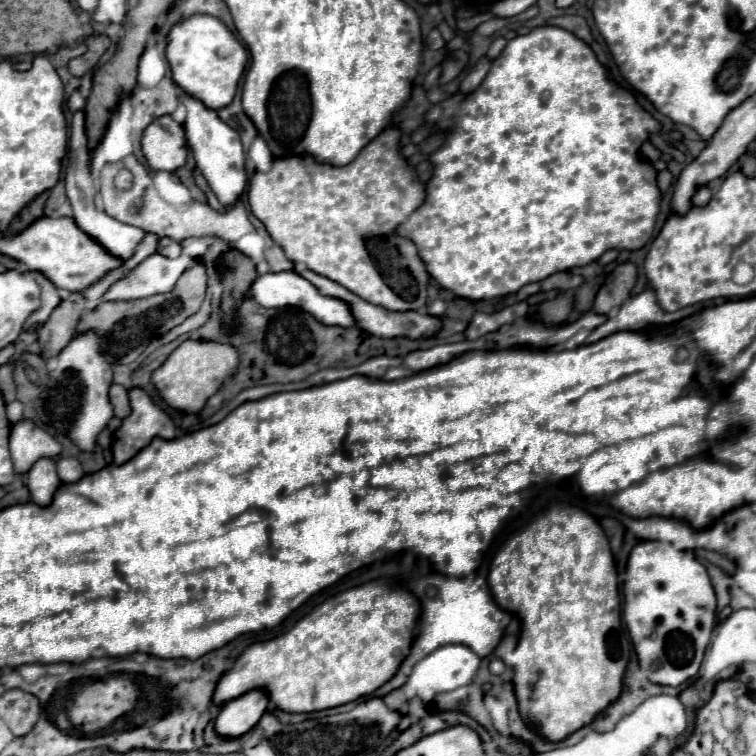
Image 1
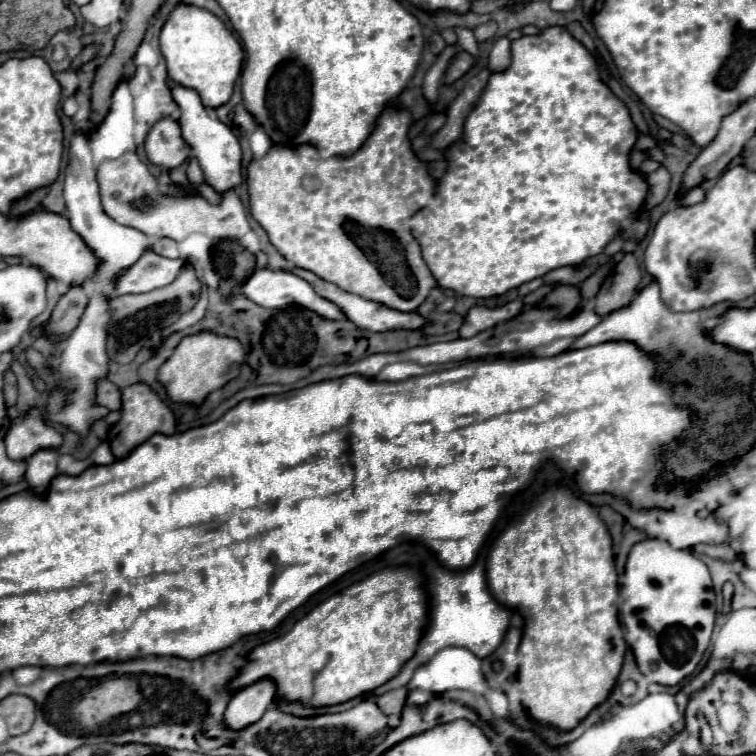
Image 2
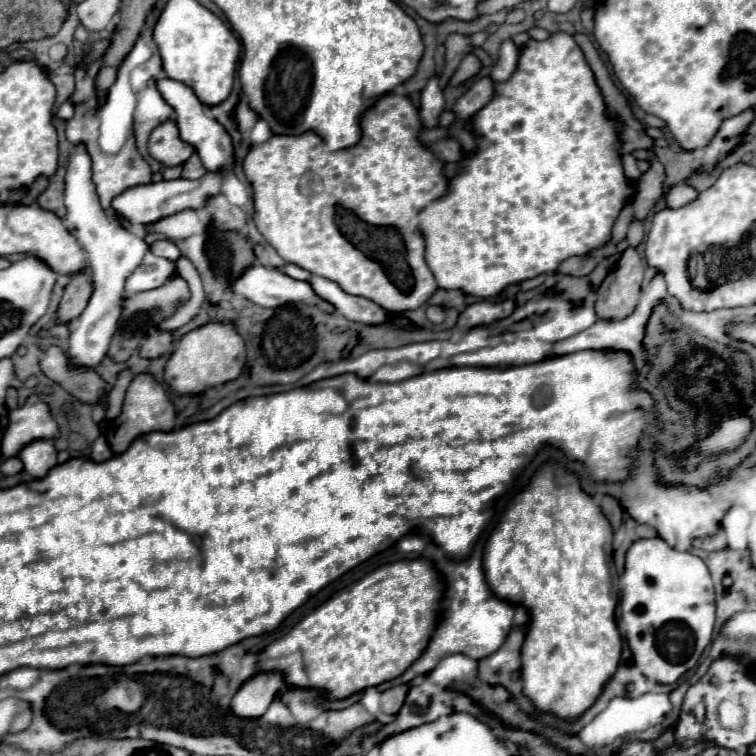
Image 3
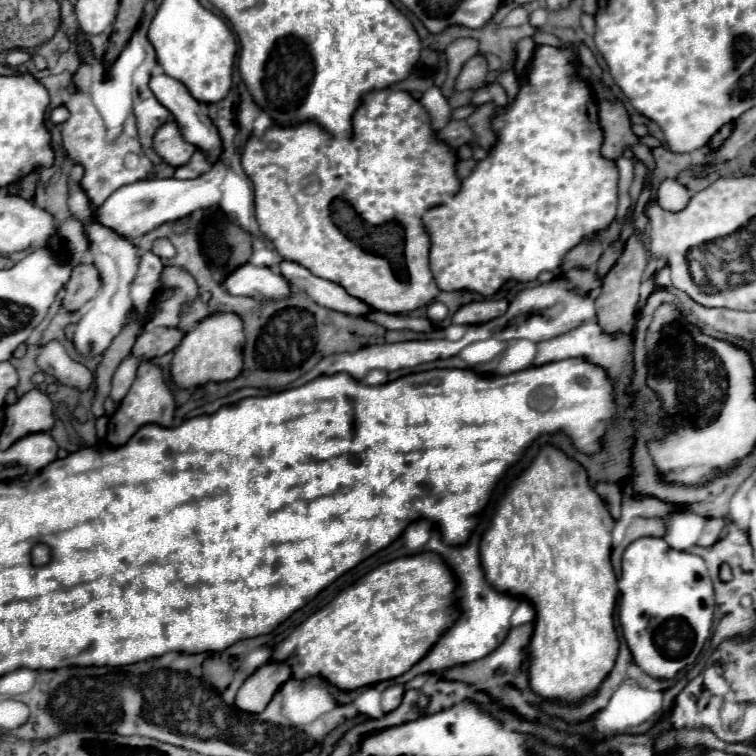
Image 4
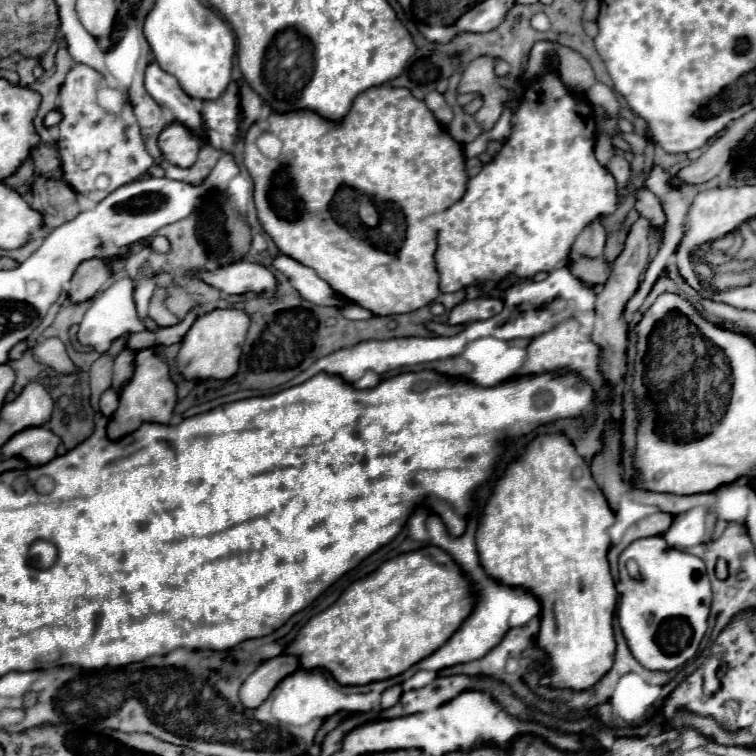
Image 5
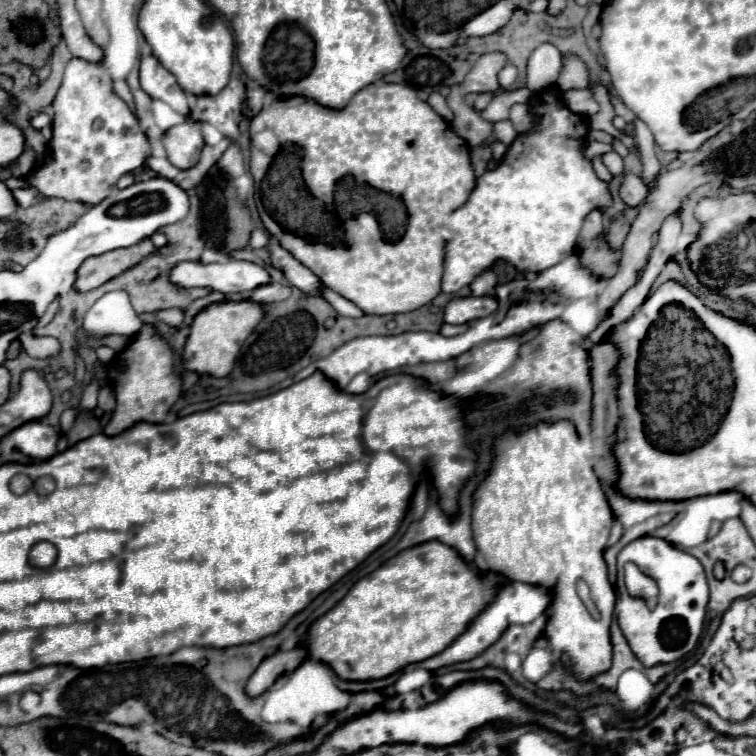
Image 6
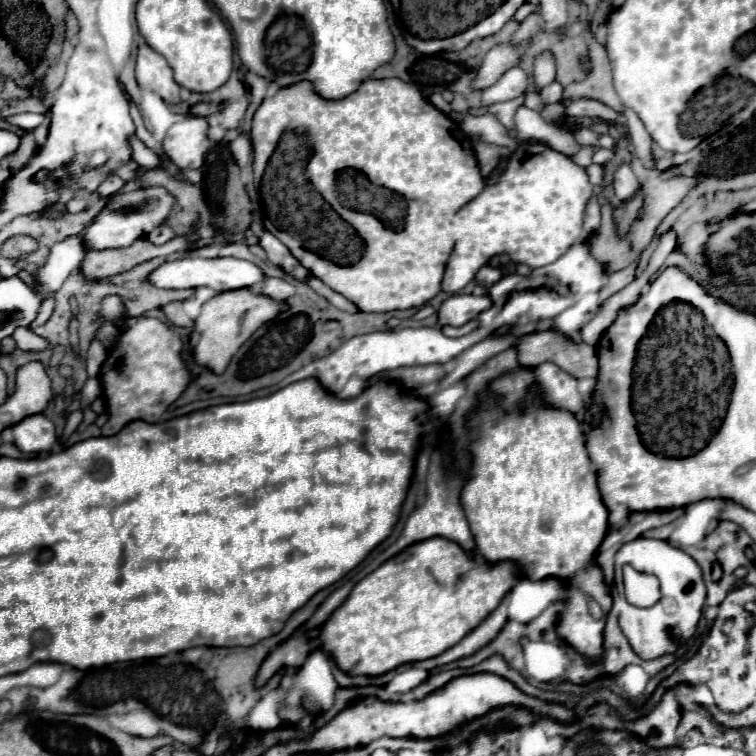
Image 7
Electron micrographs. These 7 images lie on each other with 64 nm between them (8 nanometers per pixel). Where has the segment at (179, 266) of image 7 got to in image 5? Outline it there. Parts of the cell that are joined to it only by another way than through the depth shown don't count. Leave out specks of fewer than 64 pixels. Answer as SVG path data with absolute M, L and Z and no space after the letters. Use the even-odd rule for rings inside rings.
M246 260L232 262L232 266L220 266L216 272L202 272L200 278L230 296L272 292L278 286L276 276L266 266Z

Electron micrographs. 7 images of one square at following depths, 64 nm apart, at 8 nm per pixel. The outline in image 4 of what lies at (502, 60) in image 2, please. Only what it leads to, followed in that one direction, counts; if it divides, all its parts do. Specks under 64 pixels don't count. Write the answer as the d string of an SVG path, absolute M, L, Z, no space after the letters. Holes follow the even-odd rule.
M511 68L501 72L498 83L504 88L508 96L508 102L512 102L519 90L519 82L515 69Z

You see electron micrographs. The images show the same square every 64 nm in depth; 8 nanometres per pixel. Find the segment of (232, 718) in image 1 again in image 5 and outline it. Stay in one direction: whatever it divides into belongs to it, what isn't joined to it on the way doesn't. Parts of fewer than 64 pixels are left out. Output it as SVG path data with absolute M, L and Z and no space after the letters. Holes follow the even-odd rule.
M276 656L272 660L262 662L256 672L252 672L246 682L240 688L240 702L246 708L258 708L270 692L282 682L286 676L294 674L298 670L298 658L296 656Z

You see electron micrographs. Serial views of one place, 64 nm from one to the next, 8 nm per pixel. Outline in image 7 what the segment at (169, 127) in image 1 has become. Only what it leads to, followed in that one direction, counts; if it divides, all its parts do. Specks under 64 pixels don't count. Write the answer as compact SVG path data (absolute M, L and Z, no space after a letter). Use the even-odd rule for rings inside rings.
M190 116L178 124L174 124L164 136L164 152L168 160L180 168L200 168L204 164L204 156L208 152L208 136L206 136L208 120L202 116Z

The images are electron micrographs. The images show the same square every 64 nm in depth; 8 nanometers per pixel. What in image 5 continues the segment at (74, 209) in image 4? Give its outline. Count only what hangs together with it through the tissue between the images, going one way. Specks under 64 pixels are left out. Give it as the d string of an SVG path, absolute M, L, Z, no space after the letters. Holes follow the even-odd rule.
M120 248L120 250L112 250L112 252L108 252L108 254L104 254L102 256L102 260L106 262L106 266L110 268L110 282L106 284L106 288L100 292L100 294L96 294L96 298L92 300L92 304L90 304L90 308L86 310L86 314L84 314L84 320L80 322L80 328L78 328L78 334L76 334L76 338L78 338L78 342L82 344L82 346L92 346L96 352L106 352L108 348L110 348L110 344L118 338L118 336L122 336L122 334L126 334L126 332L142 332L144 330L144 324L140 322L140 318L138 318L138 314L136 314L136 308L134 308L134 300L132 300L132 292L134 292L134 282L132 282L132 278L128 276L128 272L126 272L126 262L128 262L128 258L124 258L122 256L122 252L124 252L124 248Z

